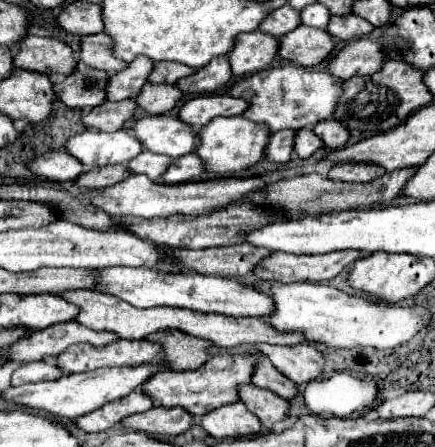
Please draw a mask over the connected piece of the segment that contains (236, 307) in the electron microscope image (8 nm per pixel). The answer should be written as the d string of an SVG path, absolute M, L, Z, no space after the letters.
M111 266L101 268L97 274L95 288L113 294L131 306L137 308L153 308L153 306L177 306L177 308L189 308L205 314L225 314L225 316L265 316L273 312L273 300L261 292L255 292L253 288L235 282L233 278L221 278L221 276L203 276L203 274L169 274L169 272L157 272L149 268L123 268L123 266Z

